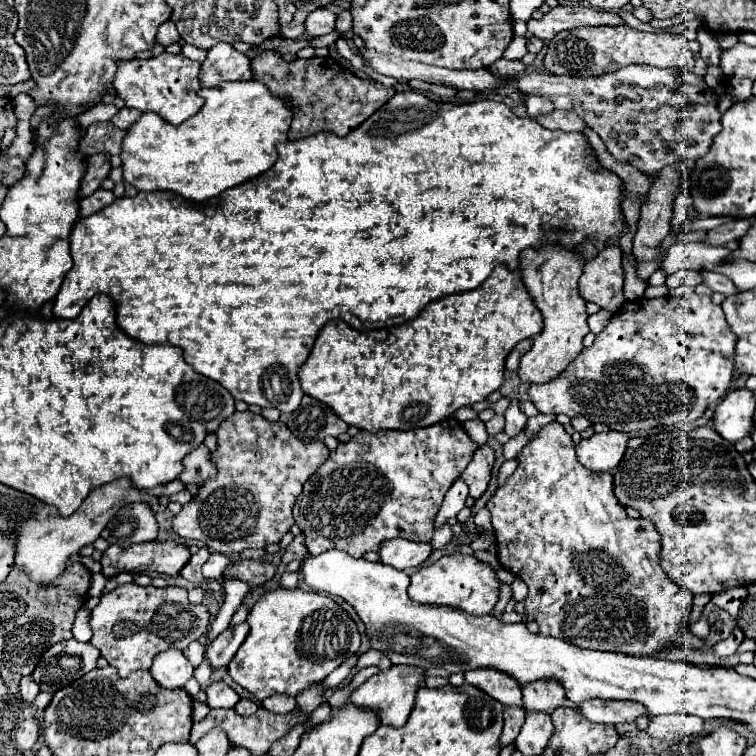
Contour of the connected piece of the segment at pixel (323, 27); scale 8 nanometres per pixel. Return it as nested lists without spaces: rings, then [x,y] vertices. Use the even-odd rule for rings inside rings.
[[[317,8],[305,20],[305,28],[311,36],[323,36],[335,30],[335,20],[337,20],[335,12],[331,12],[329,8]]]

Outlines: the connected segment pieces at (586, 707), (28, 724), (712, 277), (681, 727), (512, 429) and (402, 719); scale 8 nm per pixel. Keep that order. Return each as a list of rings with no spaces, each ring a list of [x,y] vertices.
[[[587,700],[579,704],[579,712],[591,722],[605,724],[627,724],[639,716],[649,716],[645,706],[637,702],[615,702],[615,700]]]
[[[27,718],[19,730],[17,730],[17,742],[21,748],[33,748],[33,744],[37,742],[41,732],[41,720],[39,718]]]
[[[703,274],[705,276],[705,284],[715,290],[715,292],[721,292],[725,296],[733,296],[737,294],[737,288],[733,286],[733,282],[729,282],[729,278],[725,276],[719,276],[719,274]]]
[[[667,714],[667,716],[653,716],[647,734],[659,740],[671,740],[679,736],[703,736],[705,726],[701,718],[691,714]]]
[[[517,400],[511,401],[511,406],[505,410],[505,434],[507,436],[517,436],[523,428],[525,428],[525,422],[527,422],[527,416],[521,412]]]
[[[391,666],[389,670],[381,670],[373,678],[369,678],[365,684],[361,684],[353,692],[353,702],[357,706],[367,706],[379,710],[381,724],[391,724],[391,726],[403,726],[415,706],[415,694],[419,690],[419,684],[425,680],[425,672],[421,668],[413,666]]]

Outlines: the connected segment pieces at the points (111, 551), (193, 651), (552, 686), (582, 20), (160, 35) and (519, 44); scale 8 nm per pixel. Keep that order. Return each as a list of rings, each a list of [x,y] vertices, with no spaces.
[[[143,542],[143,544],[131,544],[129,548],[123,548],[123,546],[109,546],[105,552],[103,552],[103,558],[101,558],[101,574],[103,576],[111,576],[111,574],[119,574],[119,572],[155,572],[155,574],[161,574],[161,576],[179,576],[179,572],[183,570],[183,566],[189,562],[191,558],[191,552],[189,552],[189,546],[187,544],[177,544],[177,542]]]
[[[191,642],[183,652],[185,652],[185,656],[191,660],[191,664],[193,664],[193,666],[199,666],[199,664],[203,662],[205,648],[203,648],[203,644],[201,644],[201,642]]]
[[[533,682],[523,688],[523,708],[527,712],[545,712],[551,714],[553,710],[565,704],[565,690],[557,682]]]
[[[557,6],[549,10],[541,20],[529,20],[529,30],[541,38],[543,42],[549,42],[555,34],[563,30],[583,28],[583,26],[619,26],[625,24],[617,14],[585,8],[585,6]]]
[[[167,20],[163,26],[159,26],[159,32],[157,32],[157,44],[163,44],[163,46],[169,46],[173,42],[179,42],[179,34],[173,26],[171,20]]]
[[[515,36],[515,38],[511,40],[511,44],[507,46],[503,58],[507,58],[507,60],[521,60],[521,58],[527,54],[525,44],[527,44],[527,38],[525,38],[525,36]]]

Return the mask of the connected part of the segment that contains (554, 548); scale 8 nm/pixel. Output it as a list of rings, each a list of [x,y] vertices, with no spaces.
[[[551,422],[551,424],[543,426],[543,430],[521,450],[521,454],[517,458],[519,458],[517,470],[493,494],[493,498],[487,502],[487,510],[491,512],[491,522],[495,528],[495,540],[497,540],[497,548],[499,548],[497,558],[503,568],[507,568],[511,574],[515,572],[517,578],[521,578],[527,584],[529,594],[525,600],[525,614],[531,616],[539,624],[539,632],[545,636],[563,638],[565,642],[571,642],[581,648],[623,652],[623,654],[633,654],[633,656],[653,656],[653,654],[673,648],[673,646],[679,646],[683,650],[703,650],[705,640],[697,638],[689,628],[693,596],[689,594],[689,590],[681,590],[681,586],[677,586],[677,582],[673,582],[661,570],[661,564],[659,564],[661,536],[651,522],[647,522],[643,518],[633,520],[627,516],[625,508],[619,504],[619,500],[613,494],[613,474],[611,472],[593,472],[593,470],[587,470],[585,466],[581,466],[575,456],[575,446],[571,442],[571,436],[565,432],[565,428],[559,422]]]

